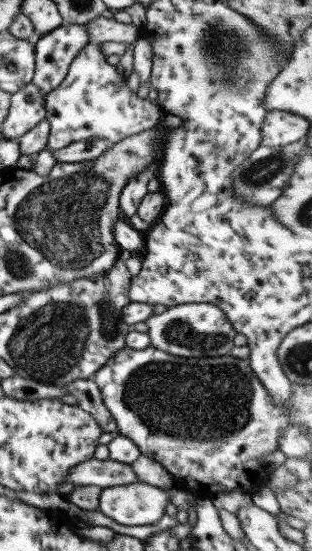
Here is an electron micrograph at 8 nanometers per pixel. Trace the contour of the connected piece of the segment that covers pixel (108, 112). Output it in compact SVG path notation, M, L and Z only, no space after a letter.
M89 42L89 44L74 58L70 64L69 72L62 81L62 84L53 91L46 93L45 108L46 119L50 120L50 133L46 150L65 148L75 141L90 139L105 139L112 145L126 137L135 136L144 130L149 130L157 126L164 115L162 106L150 99L140 99L137 93L130 91L116 66L108 64L107 56L102 53L99 44Z

